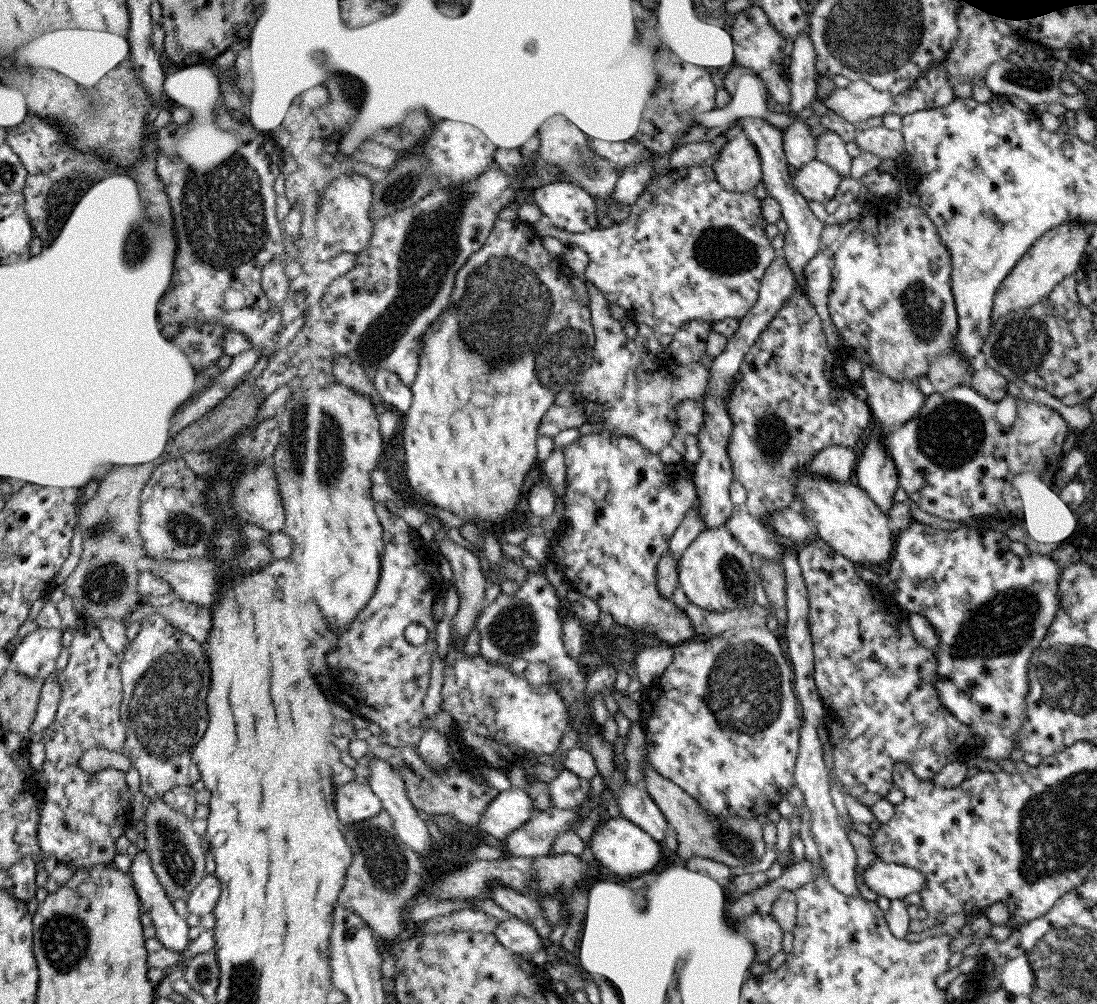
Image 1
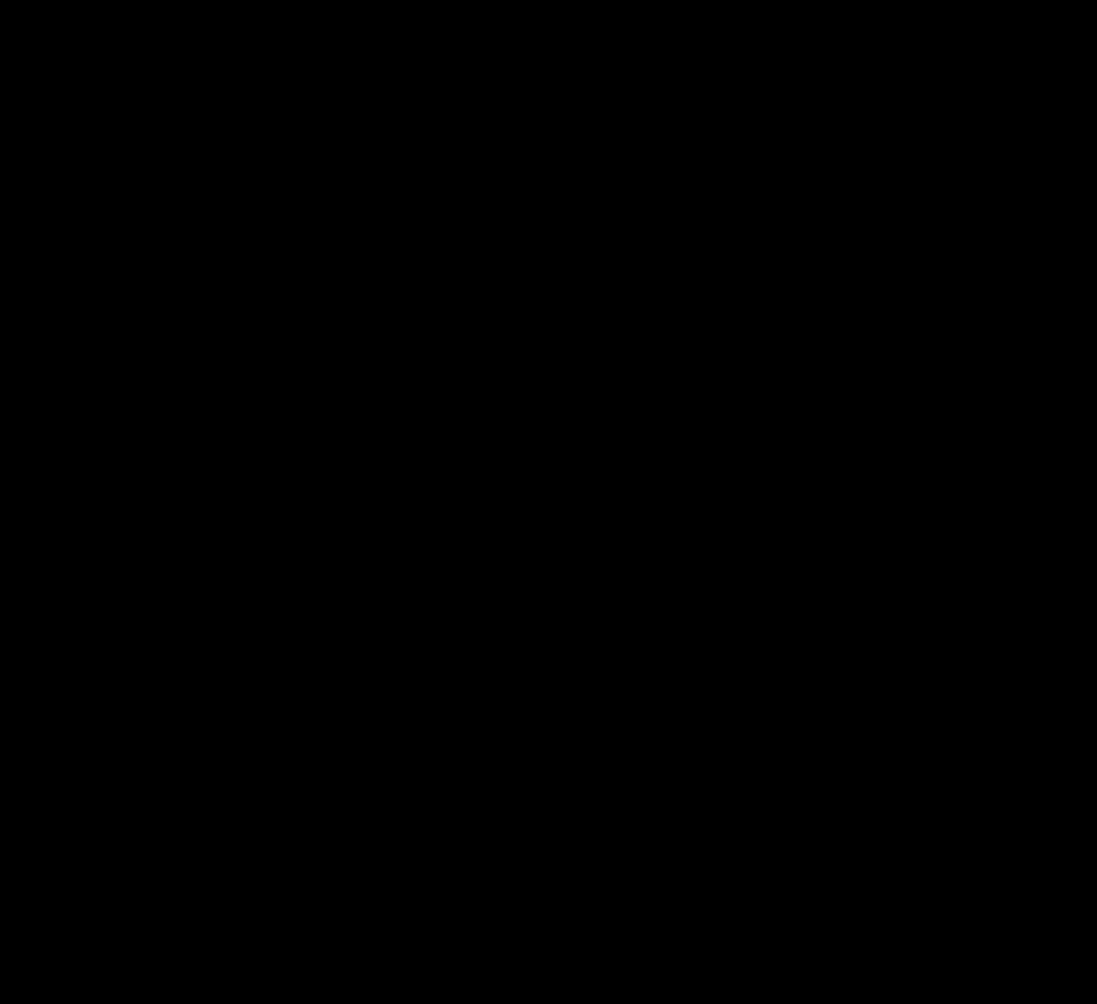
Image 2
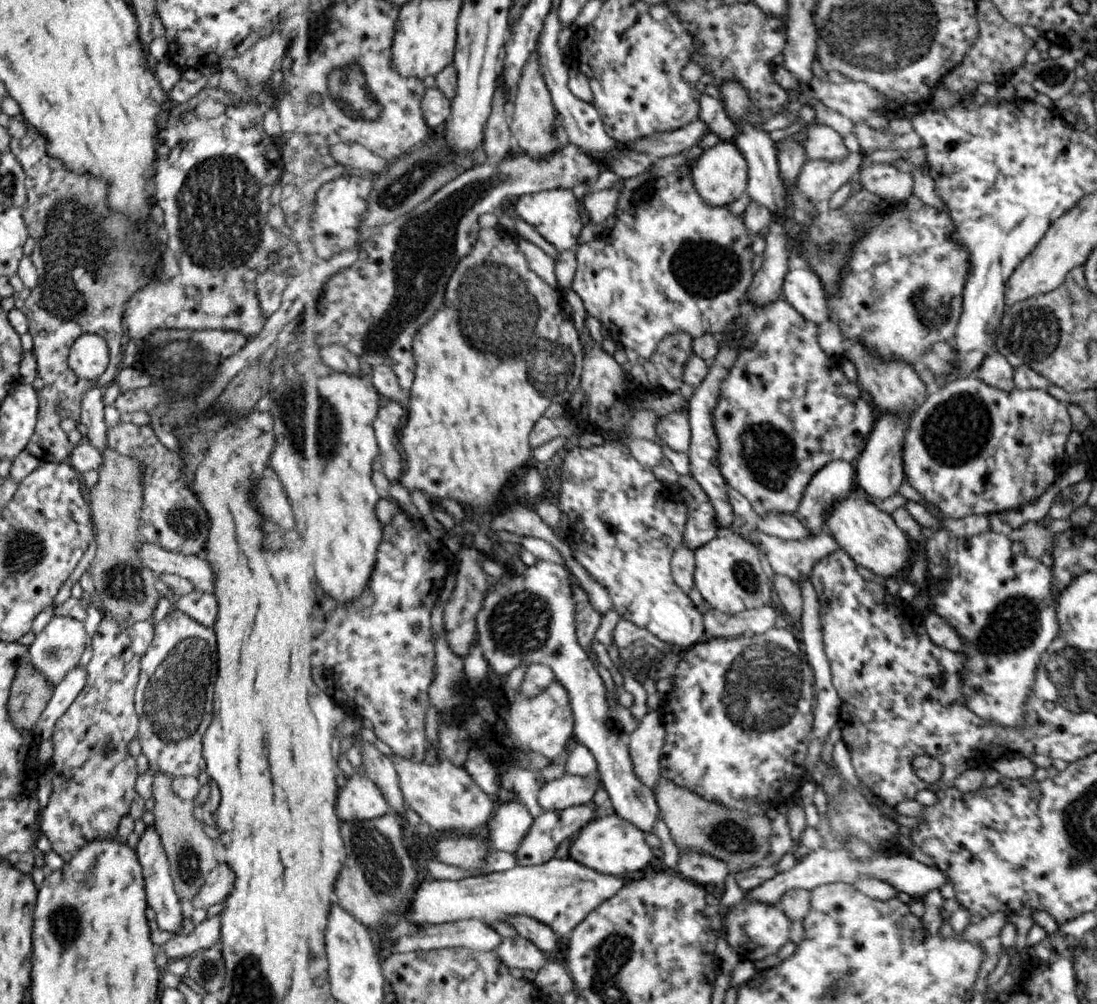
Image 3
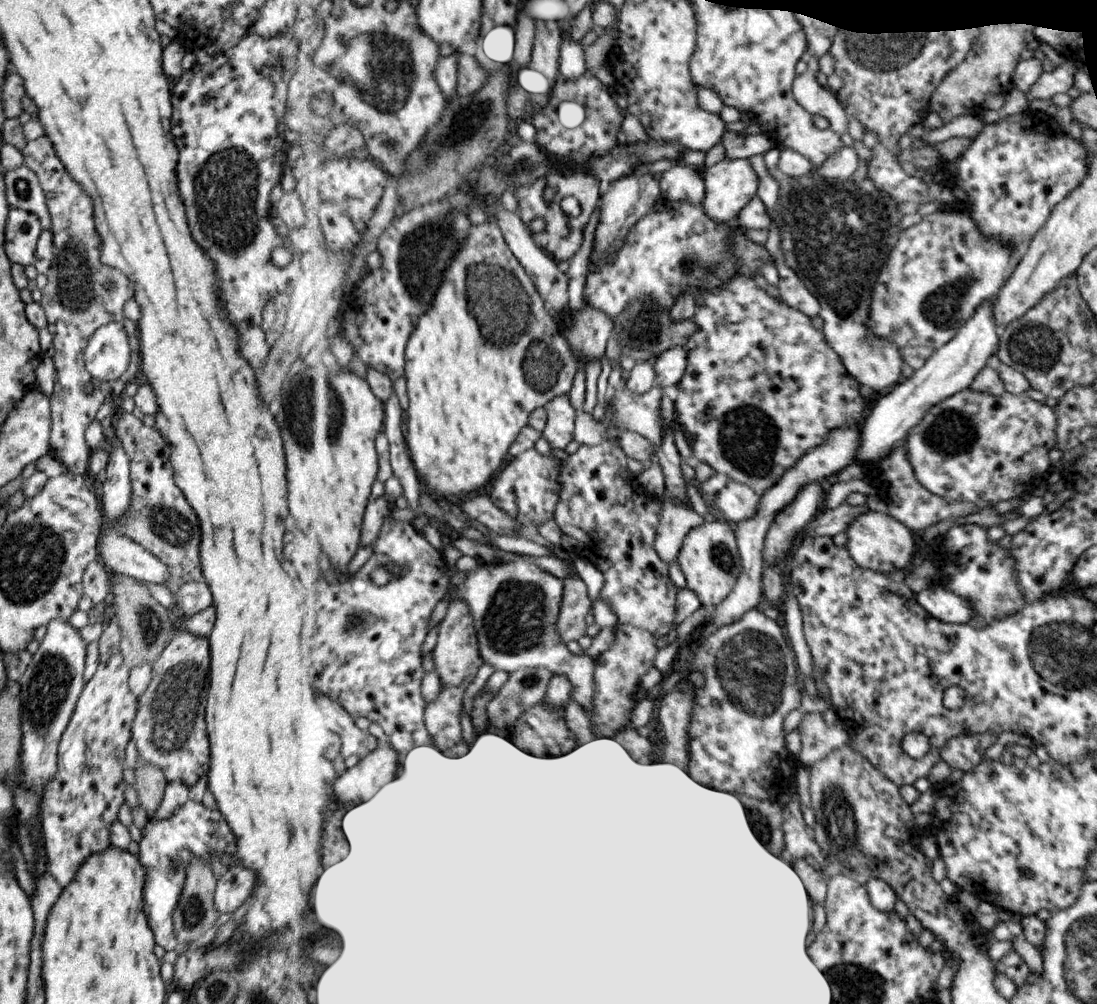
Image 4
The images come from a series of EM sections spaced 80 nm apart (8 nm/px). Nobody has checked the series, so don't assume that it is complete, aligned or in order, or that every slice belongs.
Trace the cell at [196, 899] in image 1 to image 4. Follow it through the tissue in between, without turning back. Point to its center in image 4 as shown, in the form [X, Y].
[231, 889]

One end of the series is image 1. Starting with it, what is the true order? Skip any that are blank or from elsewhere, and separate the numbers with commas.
1, 3, 4

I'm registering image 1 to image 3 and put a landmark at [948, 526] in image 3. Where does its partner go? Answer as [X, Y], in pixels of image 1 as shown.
[944, 526]

